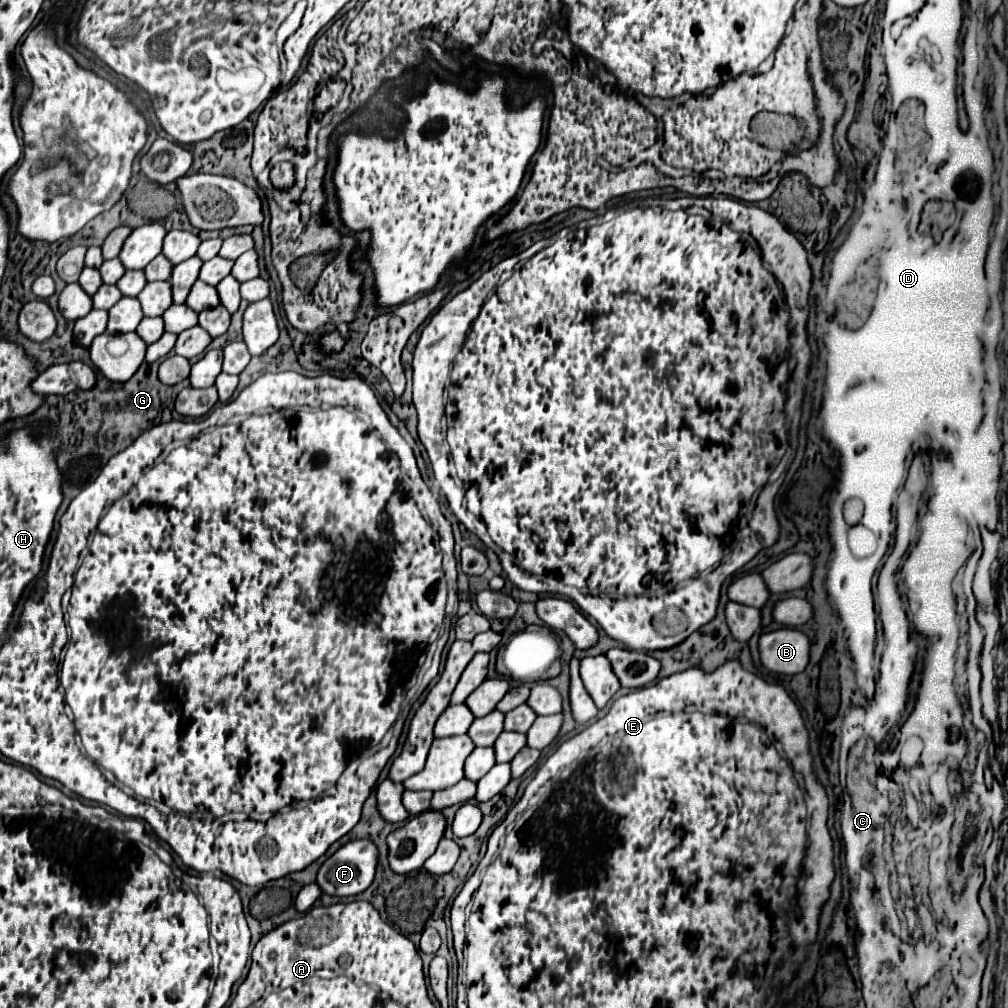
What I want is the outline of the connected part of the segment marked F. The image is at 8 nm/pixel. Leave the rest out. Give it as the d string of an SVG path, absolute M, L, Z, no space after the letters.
M349 841L319 867L315 883L327 895L357 895L371 885L375 865L377 847L371 841Z

